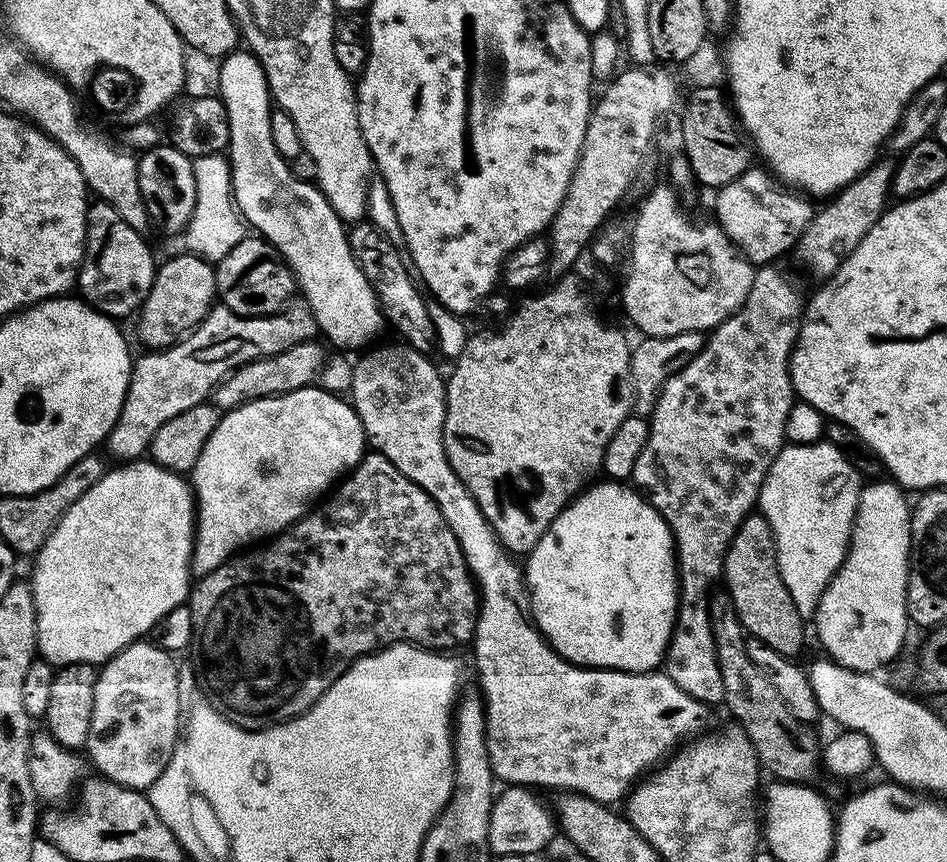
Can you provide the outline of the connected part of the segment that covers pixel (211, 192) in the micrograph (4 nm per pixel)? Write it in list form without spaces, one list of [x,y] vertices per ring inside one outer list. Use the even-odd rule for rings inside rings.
[[[223,155],[198,156],[192,160],[196,201],[186,229],[188,244],[193,253],[213,262],[220,260],[246,235],[246,221],[232,198],[232,169]]]

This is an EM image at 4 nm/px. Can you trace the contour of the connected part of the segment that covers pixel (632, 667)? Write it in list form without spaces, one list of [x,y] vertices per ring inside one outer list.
[[[620,482],[603,483],[593,483],[587,490],[581,491],[567,508],[563,508],[558,518],[554,518],[548,532],[542,534],[539,542],[527,553],[526,583],[530,601],[532,600],[530,616],[536,619],[534,627],[547,640],[548,645],[572,664],[580,664],[583,668],[613,668],[619,672],[650,672],[663,665],[664,655],[668,652],[668,643],[676,625],[676,607],[680,601],[680,581],[676,574],[676,545],[672,543],[672,532],[668,529],[668,523],[662,518],[662,514],[658,514],[658,510],[654,510],[654,506],[648,503],[635,487],[625,486]]]

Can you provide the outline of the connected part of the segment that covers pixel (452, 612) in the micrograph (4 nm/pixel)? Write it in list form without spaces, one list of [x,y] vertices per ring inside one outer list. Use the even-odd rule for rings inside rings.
[[[368,450],[360,457],[355,468],[339,481],[338,487],[323,503],[313,507],[299,520],[295,520],[289,528],[271,537],[267,542],[251,550],[241,551],[222,566],[218,566],[218,570],[195,581],[186,601],[192,619],[190,664],[209,701],[219,705],[219,712],[231,724],[253,730],[266,728],[300,716],[310,706],[314,706],[314,702],[318,702],[318,698],[322,698],[322,694],[326,694],[330,686],[334,686],[336,679],[354,661],[360,660],[363,656],[371,656],[373,652],[379,652],[382,648],[391,648],[393,644],[414,644],[430,652],[447,653],[449,650],[456,650],[452,648],[462,647],[468,639],[471,641],[477,635],[475,632],[476,624],[478,625],[480,620],[481,603],[482,597],[462,554],[460,540],[454,538],[454,530],[446,526],[446,518],[442,518],[442,510],[438,510],[434,498],[430,498],[430,494],[426,494],[422,486],[410,482],[410,478],[406,478],[406,474],[402,474],[402,470],[398,470],[398,466],[394,466],[394,462],[387,460],[381,452]]]

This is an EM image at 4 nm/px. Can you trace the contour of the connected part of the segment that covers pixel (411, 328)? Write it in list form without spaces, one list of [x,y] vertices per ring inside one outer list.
[[[355,223],[348,233],[352,252],[379,298],[385,321],[402,333],[401,339],[411,345],[412,348],[425,354],[431,353],[435,349],[436,341],[432,308],[424,298],[425,293],[415,282],[403,253],[401,251],[399,253],[397,248],[389,241],[391,239],[371,223]]]

